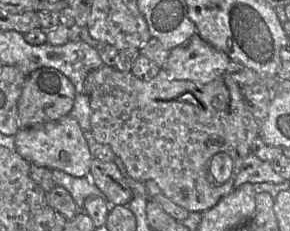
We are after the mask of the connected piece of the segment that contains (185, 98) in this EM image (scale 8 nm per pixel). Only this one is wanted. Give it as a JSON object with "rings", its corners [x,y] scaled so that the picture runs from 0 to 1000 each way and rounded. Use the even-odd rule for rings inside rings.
{"rings":[[[355,281],[341,299],[303,316],[293,342],[290,403],[303,411],[310,463],[317,472],[310,571],[321,597],[334,610],[334,619],[383,636],[403,684],[424,701],[445,766],[486,792],[503,792],[507,784],[524,779],[548,805],[559,840],[579,853],[607,887],[652,918],[703,922],[738,896],[762,861],[803,827],[810,779],[834,736],[834,719],[852,671],[866,658],[869,619],[893,589],[897,537],[876,515],[862,481],[848,468],[828,385],[828,368],[797,342],[779,316],[745,346],[703,368],[641,346],[583,346],[583,329],[566,299],[552,299],[548,320],[528,342],[493,351],[466,333],[452,312],[414,312],[400,303],[393,286]],[[755,662],[783,667],[800,693],[803,723],[790,779],[762,805],[741,805],[717,784],[717,749],[724,745],[721,701]]]}

